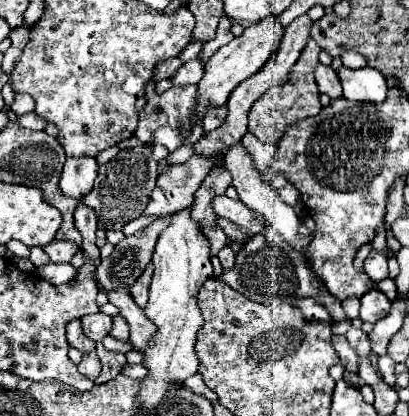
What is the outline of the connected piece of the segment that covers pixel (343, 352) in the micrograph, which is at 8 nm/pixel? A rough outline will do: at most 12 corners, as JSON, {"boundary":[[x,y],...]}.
{"boundary":[[333,336],[345,370],[357,372],[357,354],[345,336]]}

